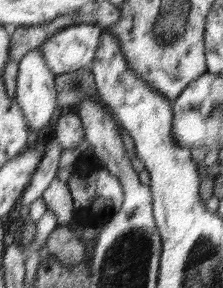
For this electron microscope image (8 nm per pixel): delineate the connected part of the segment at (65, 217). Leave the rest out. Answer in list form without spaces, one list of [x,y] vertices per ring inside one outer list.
[[[54,178],[48,188],[42,193],[41,199],[47,210],[52,210],[58,226],[68,226],[73,220],[73,198],[70,196],[67,183]]]

